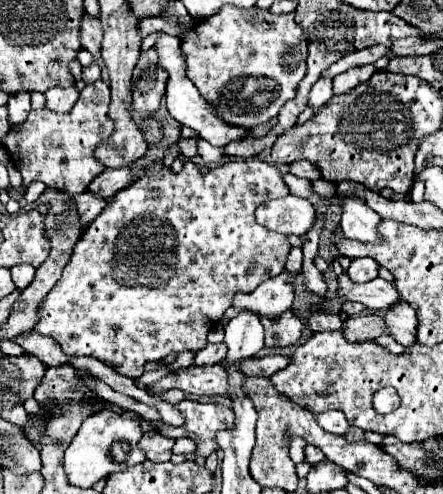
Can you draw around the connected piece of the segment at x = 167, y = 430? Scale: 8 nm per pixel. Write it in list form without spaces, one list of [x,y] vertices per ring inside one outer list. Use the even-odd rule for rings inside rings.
[[[184,399],[178,403],[178,411],[184,417],[184,425],[172,427],[166,423],[152,423],[148,419],[140,419],[140,425],[144,429],[144,435],[156,429],[164,437],[190,437],[198,443],[200,453],[210,453],[218,449],[214,441],[214,433],[218,429],[228,429],[234,425],[234,413],[232,409],[224,405],[214,405],[214,403],[196,403],[190,399]]]

